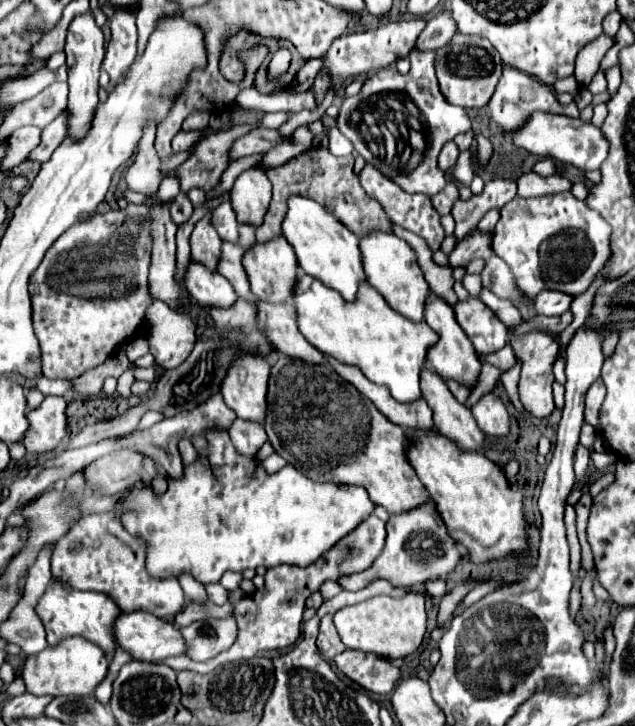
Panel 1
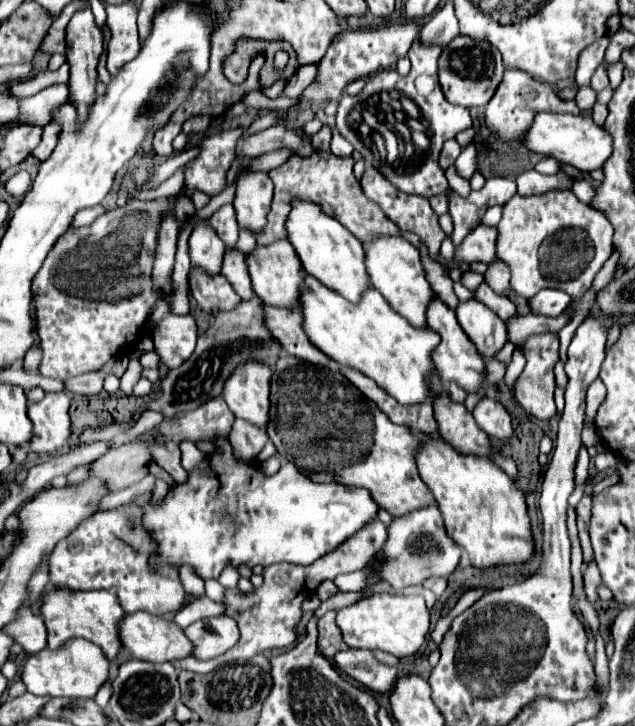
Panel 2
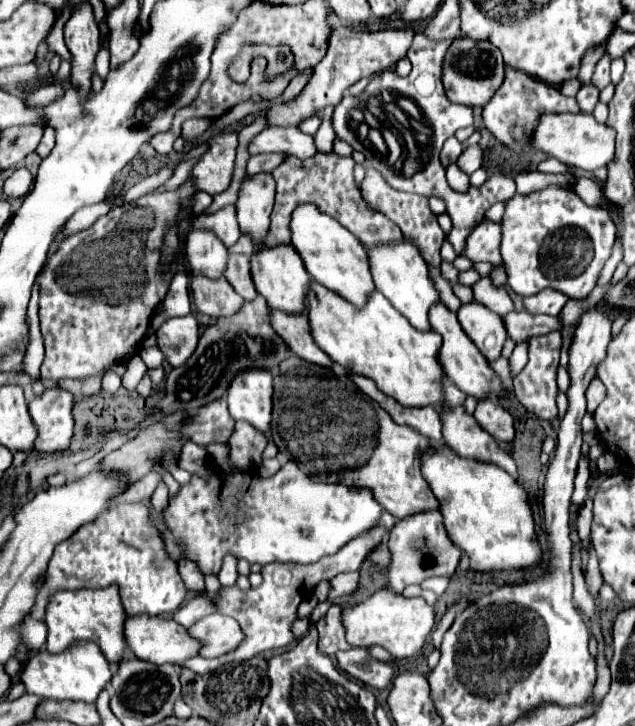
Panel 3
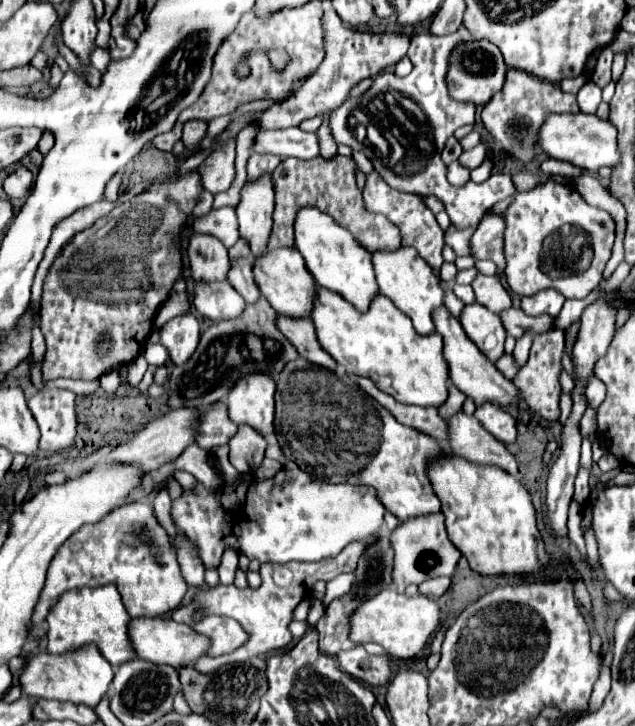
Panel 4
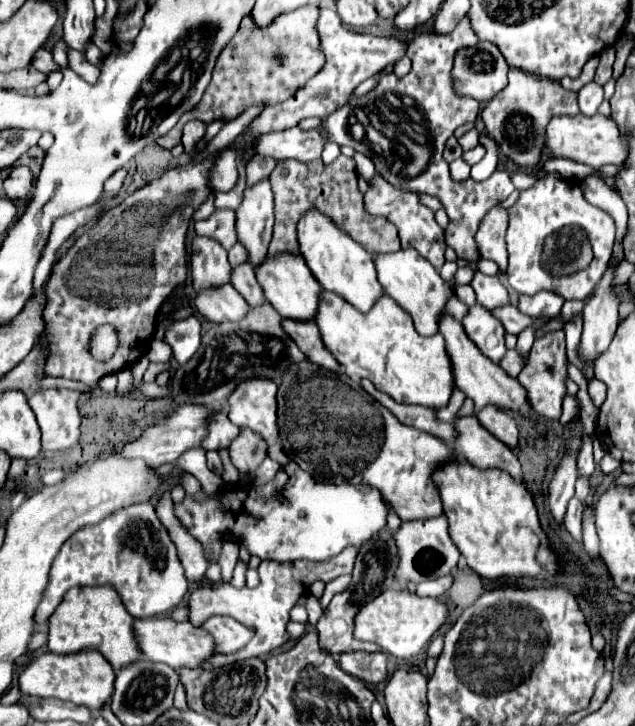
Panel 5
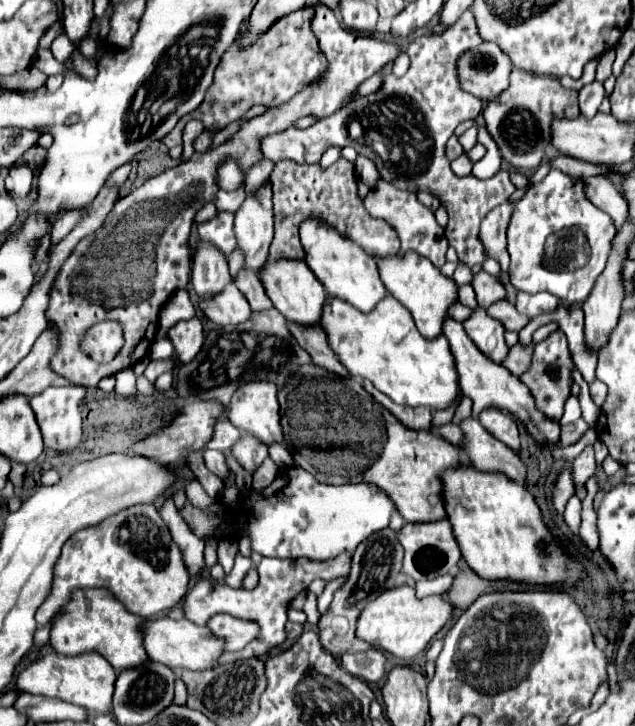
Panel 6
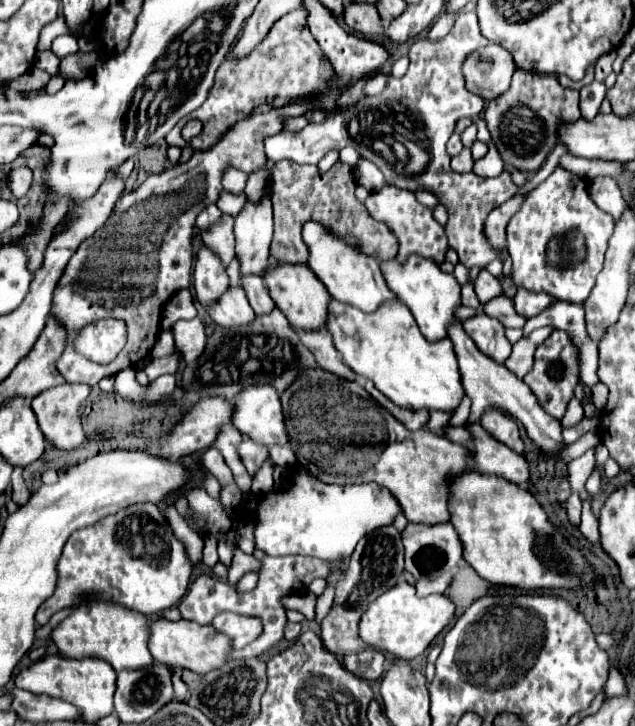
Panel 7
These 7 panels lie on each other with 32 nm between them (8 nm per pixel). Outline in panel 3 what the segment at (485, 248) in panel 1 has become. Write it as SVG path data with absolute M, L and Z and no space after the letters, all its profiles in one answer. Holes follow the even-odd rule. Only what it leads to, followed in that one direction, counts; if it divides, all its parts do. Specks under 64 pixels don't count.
M482 220L482 224L476 226L476 230L470 234L466 242L466 252L472 262L488 260L496 266L502 266L502 256L500 256L500 222L492 220Z

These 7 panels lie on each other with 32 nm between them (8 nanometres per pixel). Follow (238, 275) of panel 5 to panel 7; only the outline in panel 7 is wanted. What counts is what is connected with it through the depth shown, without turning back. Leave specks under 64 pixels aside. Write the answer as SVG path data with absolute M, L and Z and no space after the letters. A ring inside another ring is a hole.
M242 276L240 280L240 288L244 288L256 316L264 316L268 312L272 312L276 308L276 304L270 300L270 294L268 294L268 288L264 284L262 278L256 278L256 276Z

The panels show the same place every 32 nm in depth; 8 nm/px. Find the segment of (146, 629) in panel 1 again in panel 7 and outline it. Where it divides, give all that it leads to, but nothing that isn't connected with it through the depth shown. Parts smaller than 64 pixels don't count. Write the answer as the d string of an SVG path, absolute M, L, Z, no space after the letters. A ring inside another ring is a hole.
M156 620L152 624L148 648L158 662L166 662L174 668L188 668L200 674L222 668L226 664L228 654L232 652L228 636L224 636L222 632L216 632L216 628L212 626L202 626L190 620L176 620L176 622Z

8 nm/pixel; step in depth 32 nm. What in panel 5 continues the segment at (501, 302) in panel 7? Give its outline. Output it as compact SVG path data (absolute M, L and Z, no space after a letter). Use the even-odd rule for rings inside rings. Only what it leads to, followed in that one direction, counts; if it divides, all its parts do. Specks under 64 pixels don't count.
M506 304L504 308L494 308L490 312L502 322L502 326L506 328L506 332L510 332L510 334L520 334L532 322L538 322L538 326L542 326L548 320L548 318L530 318L530 316L524 316L518 308L514 308L510 304Z

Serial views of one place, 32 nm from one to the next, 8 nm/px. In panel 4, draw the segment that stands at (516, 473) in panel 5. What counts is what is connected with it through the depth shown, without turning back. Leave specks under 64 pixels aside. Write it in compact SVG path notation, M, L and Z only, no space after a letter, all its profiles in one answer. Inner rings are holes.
M458 412L448 418L450 448L454 456L462 456L480 466L498 466L512 476L518 476L518 462L514 454L484 430L474 416Z

